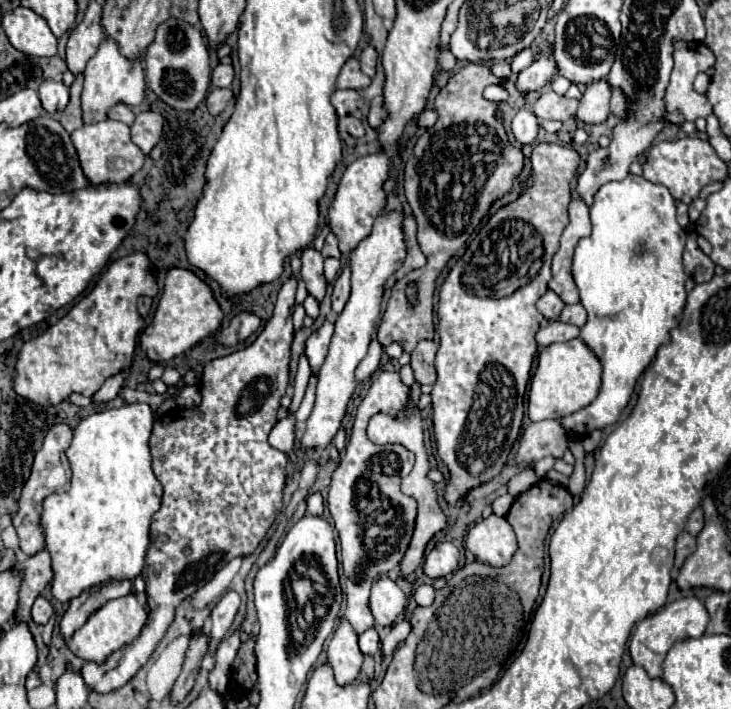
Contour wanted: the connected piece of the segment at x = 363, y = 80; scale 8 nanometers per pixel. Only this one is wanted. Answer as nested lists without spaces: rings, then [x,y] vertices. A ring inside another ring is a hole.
[[[351,57],[345,67],[341,69],[341,75],[337,77],[337,89],[365,89],[371,83],[369,77],[365,77],[365,73],[361,73],[359,69],[359,61],[355,57]]]

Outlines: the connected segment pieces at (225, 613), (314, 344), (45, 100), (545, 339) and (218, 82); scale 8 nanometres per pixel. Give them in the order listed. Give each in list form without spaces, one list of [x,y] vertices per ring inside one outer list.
[[[227,591],[213,607],[211,611],[211,619],[213,619],[213,627],[209,633],[209,651],[215,653],[219,641],[223,639],[223,635],[227,633],[227,629],[231,627],[235,613],[239,609],[239,595],[235,591]]]
[[[325,319],[323,325],[315,333],[311,333],[311,337],[307,339],[305,355],[311,363],[311,371],[319,371],[321,361],[325,361],[325,353],[327,353],[329,341],[333,337],[333,331],[335,331],[335,323],[331,319]]]
[[[43,81],[39,87],[39,99],[49,115],[57,115],[69,103],[69,89],[61,81]]]
[[[551,321],[547,327],[537,331],[537,345],[543,349],[543,347],[549,347],[553,343],[571,341],[575,337],[579,337],[579,327],[567,325],[563,321]]]
[[[219,63],[215,69],[213,69],[213,85],[215,87],[231,87],[231,81],[233,81],[233,65],[223,65]]]

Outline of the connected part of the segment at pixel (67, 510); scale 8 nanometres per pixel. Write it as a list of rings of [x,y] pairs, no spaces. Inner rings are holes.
[[[127,403],[117,409],[105,409],[85,417],[77,427],[67,459],[71,463],[71,487],[65,493],[49,495],[43,501],[41,525],[45,527],[45,549],[53,561],[53,597],[71,601],[83,589],[103,583],[107,579],[135,579],[145,565],[145,551],[149,545],[149,523],[153,513],[161,507],[163,487],[151,469],[149,435],[153,429],[153,411],[147,403]]]

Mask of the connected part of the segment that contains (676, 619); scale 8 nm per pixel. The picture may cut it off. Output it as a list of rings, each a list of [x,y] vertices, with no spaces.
[[[689,595],[689,597],[681,597],[681,599],[667,603],[657,615],[647,617],[633,627],[631,641],[629,641],[629,653],[631,653],[633,663],[641,665],[647,671],[647,675],[653,679],[661,677],[661,663],[667,657],[669,649],[679,641],[701,637],[705,633],[707,623],[709,623],[709,613],[697,597]]]

